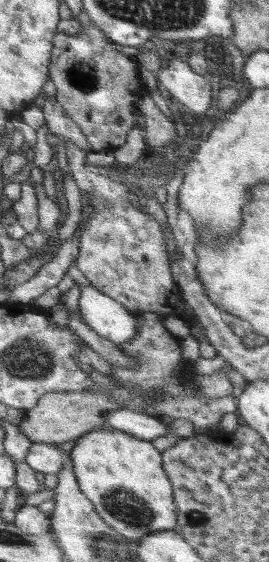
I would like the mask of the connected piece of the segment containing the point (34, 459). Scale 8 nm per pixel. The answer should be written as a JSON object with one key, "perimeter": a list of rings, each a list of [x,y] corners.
{"perimeter":[[[38,442],[33,443],[28,449],[26,463],[34,471],[56,474],[64,465],[70,464],[70,458],[58,444]]]}

